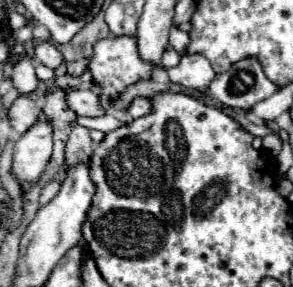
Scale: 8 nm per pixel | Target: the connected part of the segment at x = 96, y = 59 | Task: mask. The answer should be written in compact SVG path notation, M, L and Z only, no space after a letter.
M110 37L98 41L88 69L92 71L94 83L106 89L106 99L114 99L128 85L152 75L152 65L142 63L138 57L134 37Z

